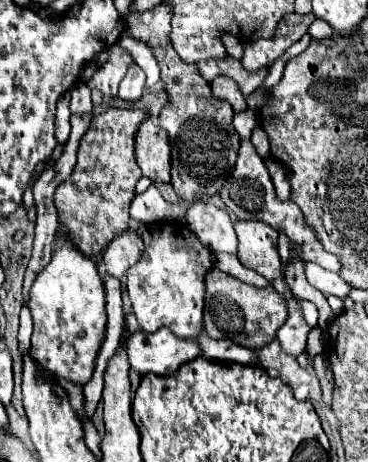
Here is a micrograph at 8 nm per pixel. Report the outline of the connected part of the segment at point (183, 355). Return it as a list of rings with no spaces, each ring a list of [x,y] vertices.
[[[168,327],[154,333],[138,331],[130,335],[126,351],[132,369],[142,375],[172,375],[180,365],[202,357],[202,349],[196,339],[180,339]]]

